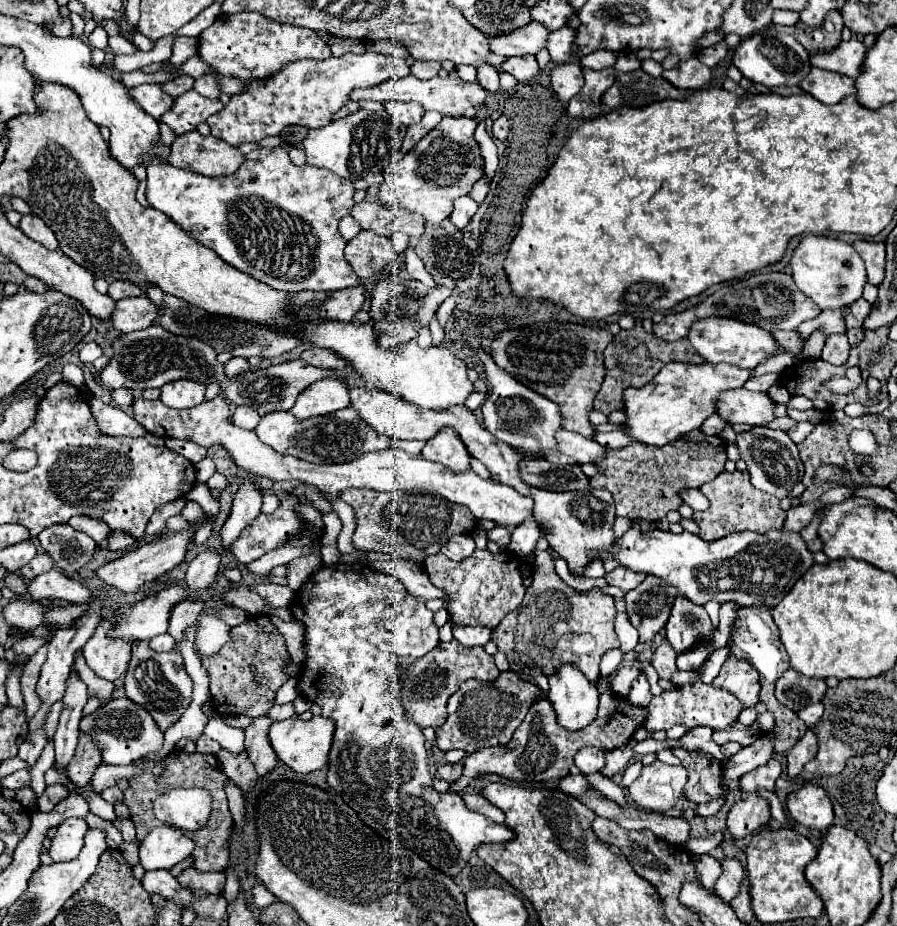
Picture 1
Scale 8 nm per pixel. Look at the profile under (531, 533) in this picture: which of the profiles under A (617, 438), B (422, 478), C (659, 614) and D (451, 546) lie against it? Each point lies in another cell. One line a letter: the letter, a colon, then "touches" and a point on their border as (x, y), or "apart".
A: apart
B: touches (522, 521)
C: apart
D: apart

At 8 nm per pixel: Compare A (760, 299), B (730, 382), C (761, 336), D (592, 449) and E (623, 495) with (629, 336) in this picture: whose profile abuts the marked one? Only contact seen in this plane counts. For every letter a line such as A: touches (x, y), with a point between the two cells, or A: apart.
A: touches (667, 340)
B: touches (655, 376)
C: touches (696, 349)
D: apart
E: apart

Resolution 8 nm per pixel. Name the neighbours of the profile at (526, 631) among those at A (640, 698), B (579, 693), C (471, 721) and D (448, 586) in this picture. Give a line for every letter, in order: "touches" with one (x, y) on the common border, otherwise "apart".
A: apart
B: touches (577, 669)
C: touches (519, 675)
D: touches (511, 610)

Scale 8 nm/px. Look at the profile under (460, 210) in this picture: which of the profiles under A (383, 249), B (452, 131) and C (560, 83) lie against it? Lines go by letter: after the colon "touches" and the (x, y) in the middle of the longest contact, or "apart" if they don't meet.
A: apart
B: touches (453, 204)
C: apart

